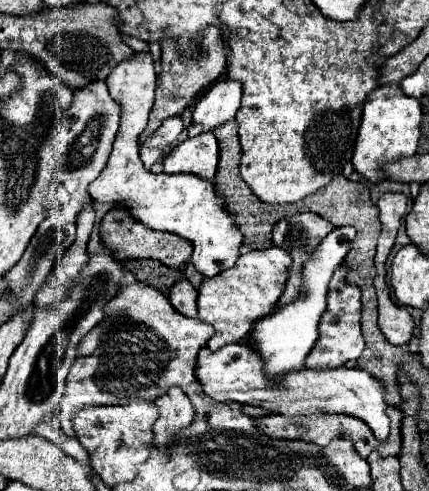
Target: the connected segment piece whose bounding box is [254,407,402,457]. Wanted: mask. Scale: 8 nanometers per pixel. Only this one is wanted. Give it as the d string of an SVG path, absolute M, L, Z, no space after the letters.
M386 407L386 413L392 419L392 435L388 435L386 441L378 441L372 433L372 429L358 417L350 417L350 415L330 415L330 413L314 413L310 417L286 417L286 415L264 415L254 419L258 425L258 431L262 431L266 437L274 437L274 439L306 439L306 441L314 441L320 447L326 447L332 439L350 439L354 443L354 449L360 457L368 457L370 451L378 451L382 457L388 455L398 455L400 453L400 443L402 443L402 411L398 411L396 407Z

